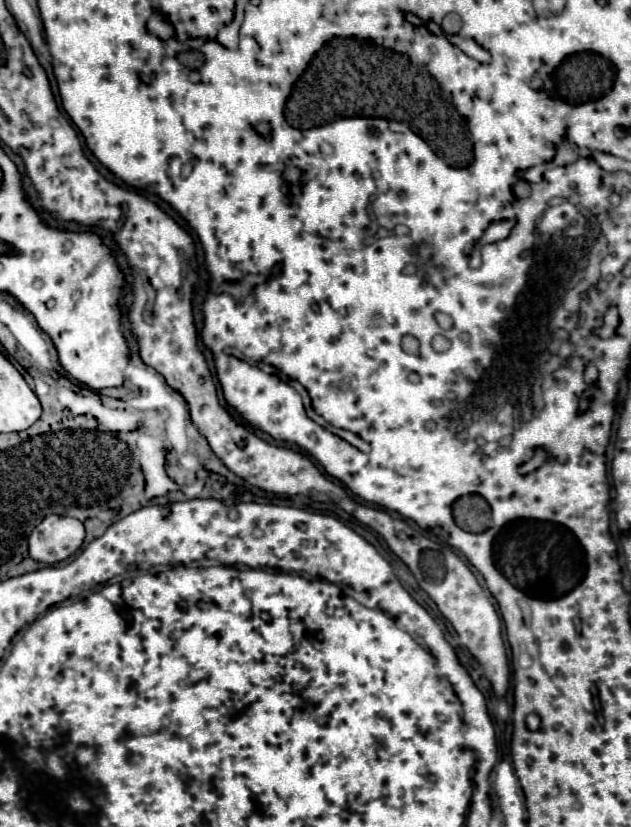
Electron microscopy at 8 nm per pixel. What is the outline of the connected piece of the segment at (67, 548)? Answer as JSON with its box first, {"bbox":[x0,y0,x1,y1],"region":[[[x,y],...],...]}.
{"bbox":[28,515,84,563],"region":[[[48,515],[28,537],[28,553],[40,563],[58,563],[74,555],[84,541],[84,525],[78,519]]]}

